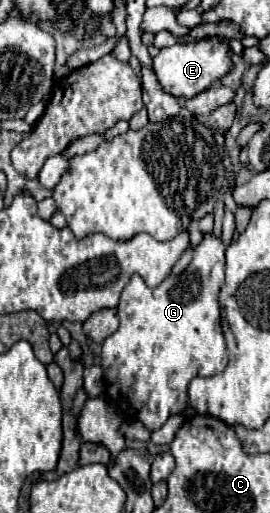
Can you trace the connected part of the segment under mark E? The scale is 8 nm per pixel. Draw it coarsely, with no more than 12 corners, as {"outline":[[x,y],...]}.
{"outline":[[217,38],[161,48],[153,58],[163,92],[207,90],[233,64]]}

